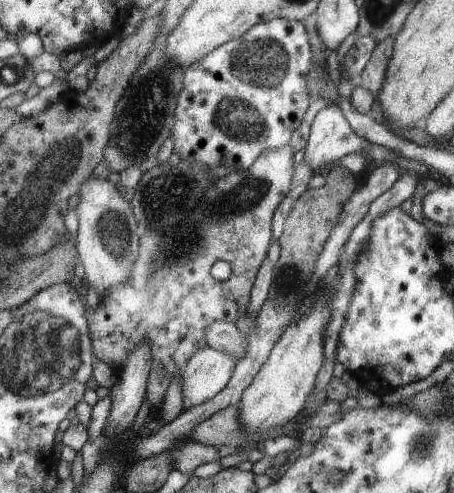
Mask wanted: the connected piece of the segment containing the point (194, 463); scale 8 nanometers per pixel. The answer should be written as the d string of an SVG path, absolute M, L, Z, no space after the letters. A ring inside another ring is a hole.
M191 440L186 441L186 444L180 446L178 450L174 450L170 456L172 468L188 475L191 475L194 469L201 464L214 462L216 458L219 458L217 447L204 446L204 444L198 444Z

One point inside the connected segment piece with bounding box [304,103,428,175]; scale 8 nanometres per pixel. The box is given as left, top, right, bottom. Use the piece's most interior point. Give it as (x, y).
(332, 137)

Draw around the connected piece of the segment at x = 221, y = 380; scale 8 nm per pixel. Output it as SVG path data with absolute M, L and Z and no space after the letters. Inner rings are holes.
M204 346L183 367L182 400L184 408L198 406L212 398L230 380L238 358Z

